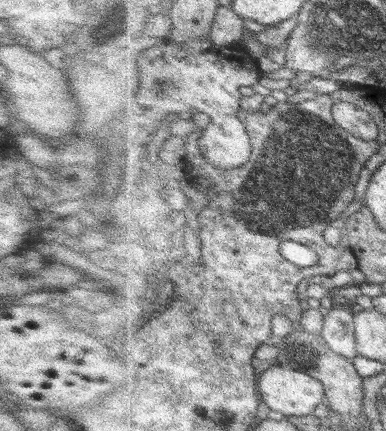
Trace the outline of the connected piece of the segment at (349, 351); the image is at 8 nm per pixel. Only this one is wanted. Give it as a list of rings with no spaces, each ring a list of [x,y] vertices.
[[[338,302],[336,307],[326,316],[323,338],[337,353],[345,355],[352,361],[358,354],[356,335],[356,314],[344,308],[344,302]]]

